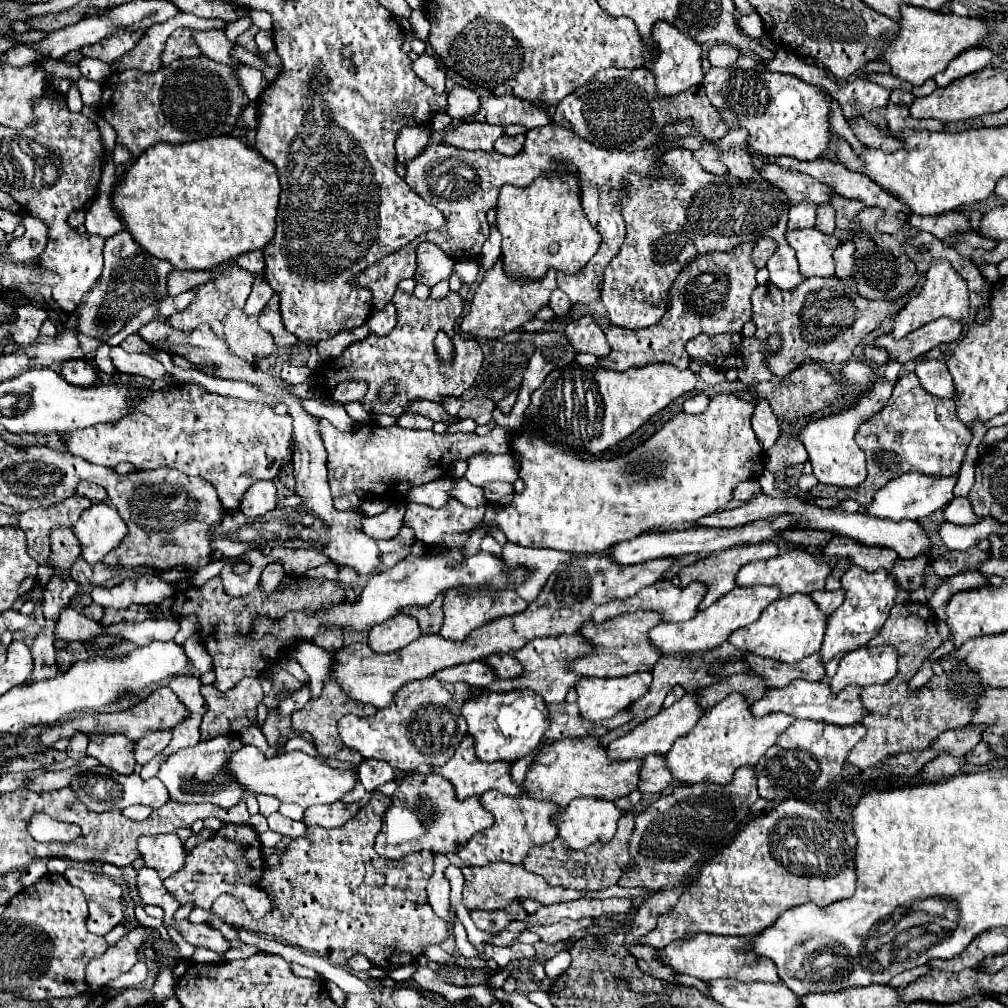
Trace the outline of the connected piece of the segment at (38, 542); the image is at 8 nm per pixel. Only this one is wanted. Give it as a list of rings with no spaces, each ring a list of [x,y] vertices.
[[[72,495],[70,499],[56,503],[46,509],[34,509],[18,513],[20,529],[28,539],[28,553],[40,565],[48,561],[50,555],[50,531],[56,527],[72,527],[84,509],[92,505],[90,499]]]

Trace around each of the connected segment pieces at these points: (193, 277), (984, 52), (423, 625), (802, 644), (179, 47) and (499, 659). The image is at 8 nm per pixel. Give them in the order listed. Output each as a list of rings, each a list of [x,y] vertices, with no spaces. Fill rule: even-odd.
[[[172,271],[168,273],[168,295],[178,295],[182,291],[190,291],[196,285],[208,281],[212,277],[210,271]]]
[[[976,47],[976,49],[968,49],[964,53],[960,53],[942,73],[938,73],[934,77],[936,85],[938,87],[948,87],[950,83],[954,83],[956,79],[964,77],[964,75],[970,75],[974,71],[980,71],[984,67],[988,67],[992,59],[992,51],[988,47]]]
[[[440,593],[440,597],[436,597],[436,601],[432,601],[432,605],[426,605],[424,609],[402,609],[402,613],[408,613],[408,615],[414,615],[418,621],[420,621],[420,629],[422,629],[422,635],[426,633],[438,633],[440,631],[440,625],[442,625],[442,601],[444,601],[444,595],[446,593]]]
[[[796,593],[792,597],[780,597],[778,601],[768,605],[758,621],[734,631],[728,641],[738,649],[756,653],[760,657],[770,657],[782,663],[796,663],[820,649],[826,631],[826,621],[828,617],[818,609],[810,595]]]
[[[176,29],[166,43],[166,49],[162,53],[162,63],[168,65],[174,59],[182,59],[182,57],[200,57],[202,51],[194,41],[194,35],[190,29]]]
[[[494,653],[492,657],[486,659],[486,663],[494,667],[496,677],[500,677],[500,679],[516,679],[524,673],[520,661],[516,661],[516,657],[508,655],[508,653]]]

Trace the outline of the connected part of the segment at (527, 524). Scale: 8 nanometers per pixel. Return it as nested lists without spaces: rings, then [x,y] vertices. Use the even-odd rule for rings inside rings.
[[[732,393],[710,397],[704,413],[688,415],[682,411],[666,421],[662,429],[640,447],[620,457],[594,457],[592,461],[566,453],[561,445],[544,441],[543,437],[525,429],[518,430],[510,437],[510,449],[514,459],[520,463],[518,475],[526,487],[520,495],[514,495],[506,509],[496,511],[496,505],[488,507],[486,519],[496,519],[510,543],[536,549],[558,549],[576,555],[602,553],[620,541],[638,537],[652,529],[694,523],[704,515],[726,509],[734,499],[736,485],[744,479],[756,479],[762,473],[766,455],[750,425],[754,405],[756,403]]]

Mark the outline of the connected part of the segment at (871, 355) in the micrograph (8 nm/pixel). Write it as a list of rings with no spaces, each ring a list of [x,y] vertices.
[[[868,345],[864,347],[864,355],[868,361],[876,363],[876,365],[884,365],[888,361],[888,353],[886,349],[880,349],[880,347],[874,347],[874,345]]]

